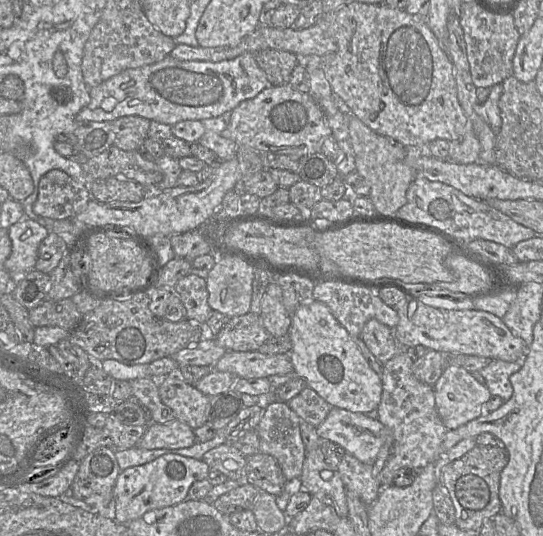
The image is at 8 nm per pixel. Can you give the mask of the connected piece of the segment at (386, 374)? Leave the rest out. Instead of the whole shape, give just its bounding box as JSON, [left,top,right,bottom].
[373,346,447,488]

